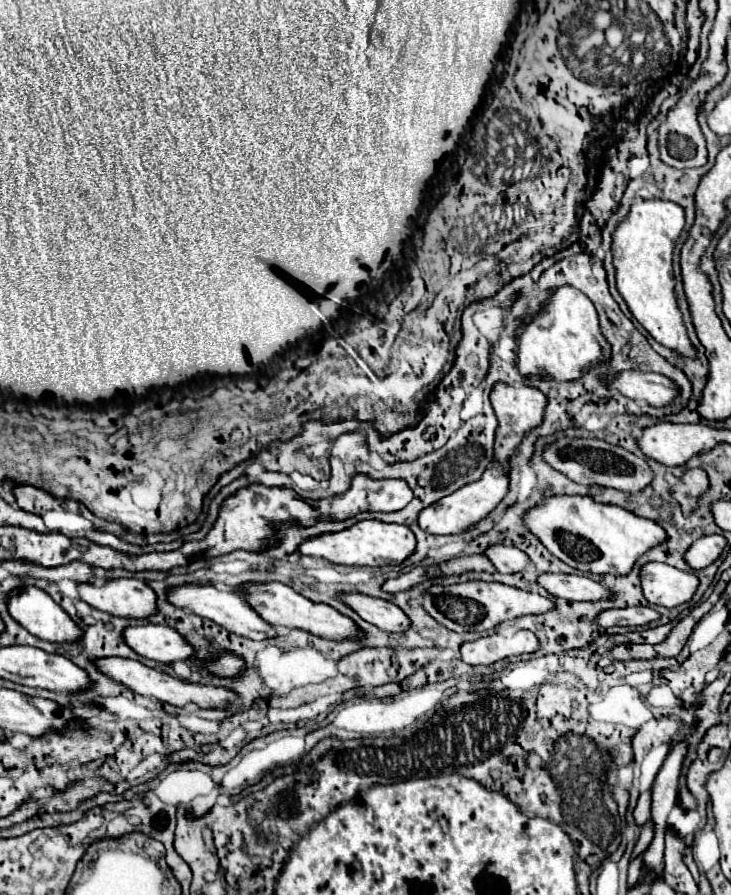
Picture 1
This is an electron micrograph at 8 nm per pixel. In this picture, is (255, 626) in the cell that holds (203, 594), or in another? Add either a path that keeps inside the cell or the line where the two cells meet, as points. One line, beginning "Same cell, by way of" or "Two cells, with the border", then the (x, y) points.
Same cell, by way of (229, 607)

